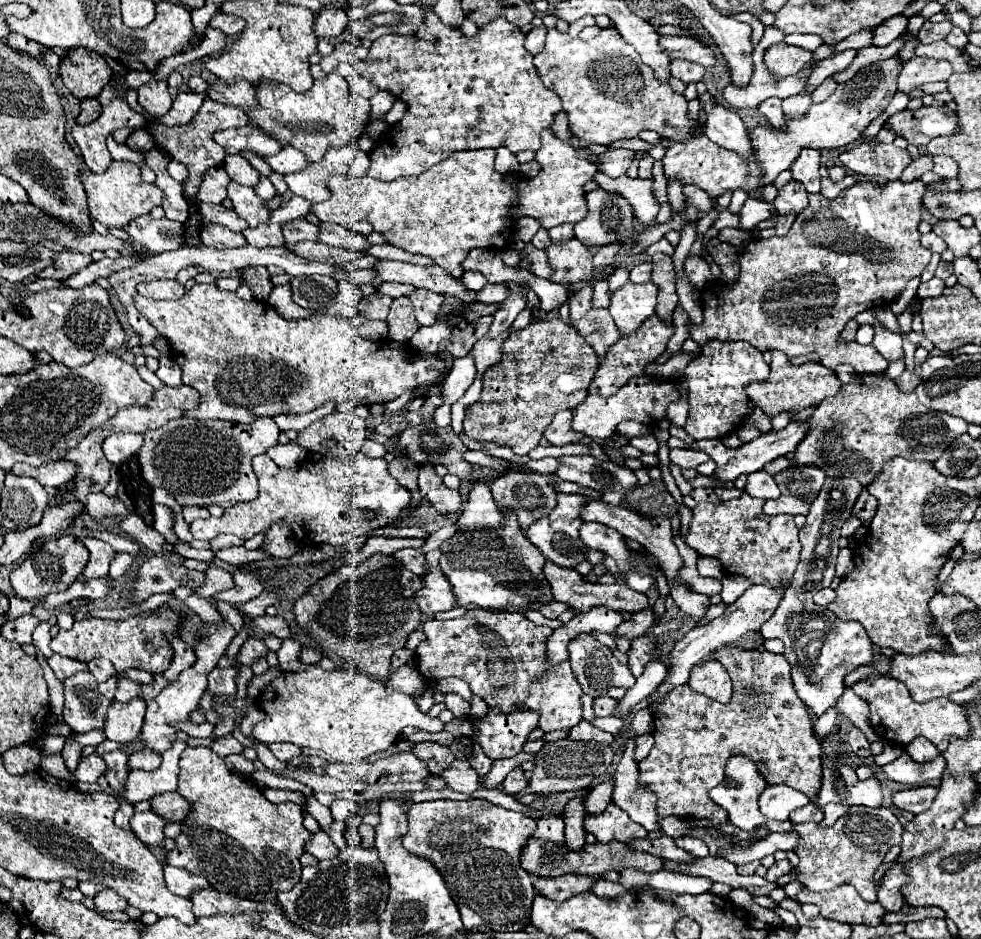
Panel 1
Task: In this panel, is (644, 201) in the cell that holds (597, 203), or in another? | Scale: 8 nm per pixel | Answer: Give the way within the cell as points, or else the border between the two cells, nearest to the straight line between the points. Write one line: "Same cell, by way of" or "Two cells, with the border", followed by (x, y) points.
Two cells, with the border (604, 190), (607, 190), (611, 194), (620, 195), (626, 198), (626, 200), (628, 200), (628, 202), (630, 203), (630, 206), (632, 207), (635, 217)

